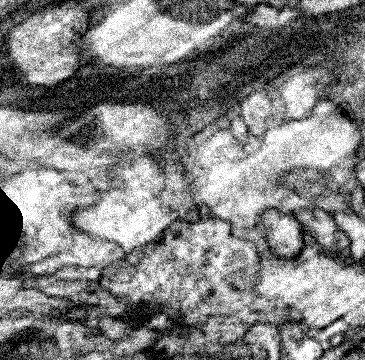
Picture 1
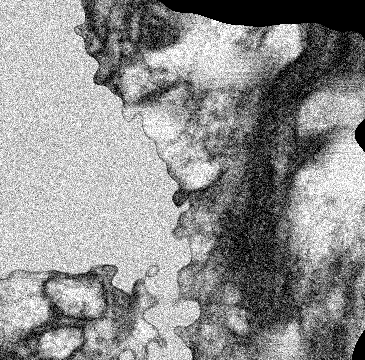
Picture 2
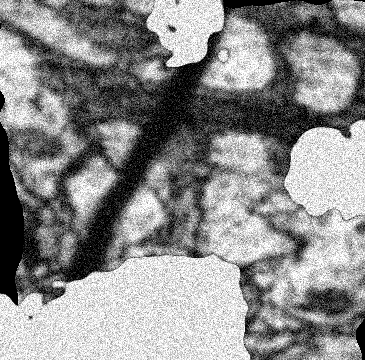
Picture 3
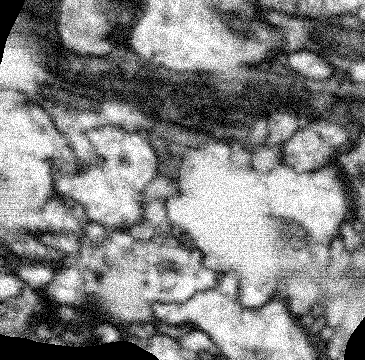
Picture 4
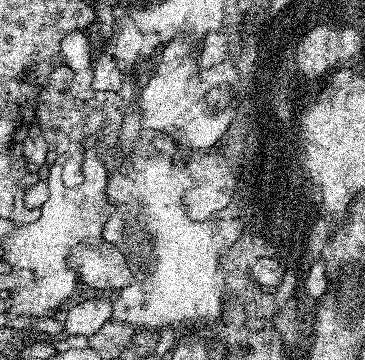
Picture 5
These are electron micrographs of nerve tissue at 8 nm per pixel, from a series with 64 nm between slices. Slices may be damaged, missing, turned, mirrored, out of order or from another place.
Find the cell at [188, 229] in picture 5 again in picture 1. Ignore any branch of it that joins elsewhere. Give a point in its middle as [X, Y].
[318, 156]

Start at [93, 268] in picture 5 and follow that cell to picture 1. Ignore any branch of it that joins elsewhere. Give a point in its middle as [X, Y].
[284, 235]

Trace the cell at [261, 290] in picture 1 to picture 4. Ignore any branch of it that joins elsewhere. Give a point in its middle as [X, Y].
[267, 337]

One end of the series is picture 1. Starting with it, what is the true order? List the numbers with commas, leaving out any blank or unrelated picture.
1, 3, 4, 2, 5

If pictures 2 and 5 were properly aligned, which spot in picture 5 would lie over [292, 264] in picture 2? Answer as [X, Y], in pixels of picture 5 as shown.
[309, 207]

